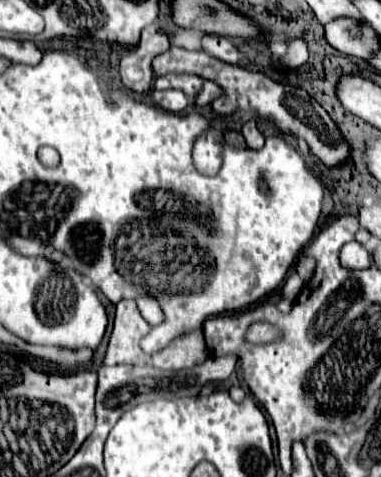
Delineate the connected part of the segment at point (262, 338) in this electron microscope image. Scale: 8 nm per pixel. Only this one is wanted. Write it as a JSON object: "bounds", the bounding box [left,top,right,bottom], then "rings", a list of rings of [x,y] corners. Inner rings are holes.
{"bounds":[245,322,281,344],"rings":[[[255,322],[249,326],[245,338],[247,338],[247,342],[253,342],[253,344],[275,342],[277,338],[281,338],[281,330],[269,322]]]}

